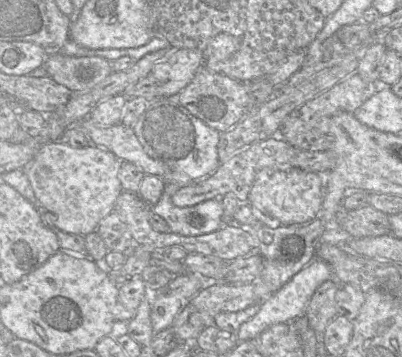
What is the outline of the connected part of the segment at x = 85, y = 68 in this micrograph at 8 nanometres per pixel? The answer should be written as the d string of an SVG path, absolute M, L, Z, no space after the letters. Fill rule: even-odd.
M62 53L47 56L44 66L48 75L71 91L92 89L113 71L111 61L99 56L68 56Z

